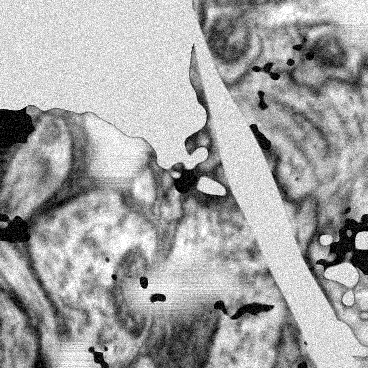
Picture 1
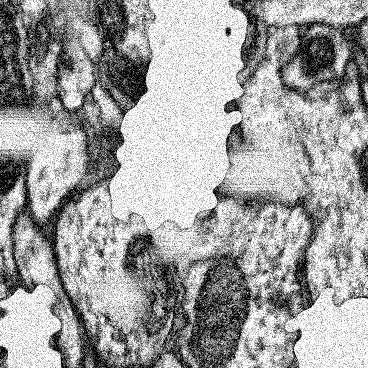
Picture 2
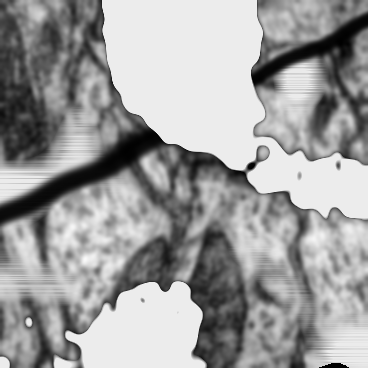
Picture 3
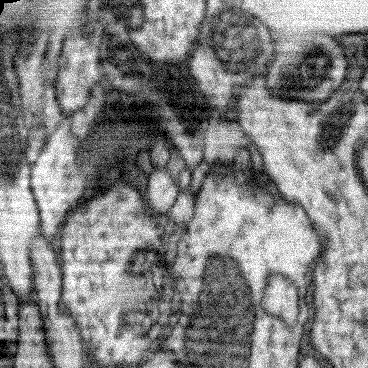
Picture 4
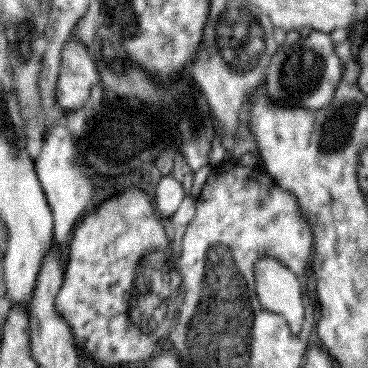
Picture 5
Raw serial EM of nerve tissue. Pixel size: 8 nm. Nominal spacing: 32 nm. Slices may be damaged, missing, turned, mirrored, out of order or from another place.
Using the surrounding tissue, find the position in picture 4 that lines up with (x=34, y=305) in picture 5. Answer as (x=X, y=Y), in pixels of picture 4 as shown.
(x=44, y=306)

